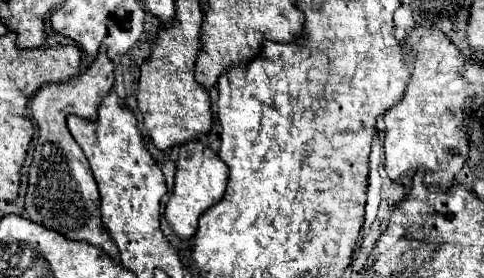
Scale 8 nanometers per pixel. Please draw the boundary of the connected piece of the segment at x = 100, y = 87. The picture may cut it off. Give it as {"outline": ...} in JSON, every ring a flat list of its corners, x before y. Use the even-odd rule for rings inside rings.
{"outline":[[101,46,99,56,85,74,67,82,47,84,33,96,31,114,37,124,37,136,33,140,33,160,29,166,29,184,25,194,25,216,29,220,39,226,51,228,71,240,85,240,89,244,95,244,103,248,111,258,115,258,119,250,101,222,99,188,95,184,87,158,67,130,65,118,69,114,77,114,87,120,96,120,97,108,113,88,113,82,115,68,107,58,105,46]]}

